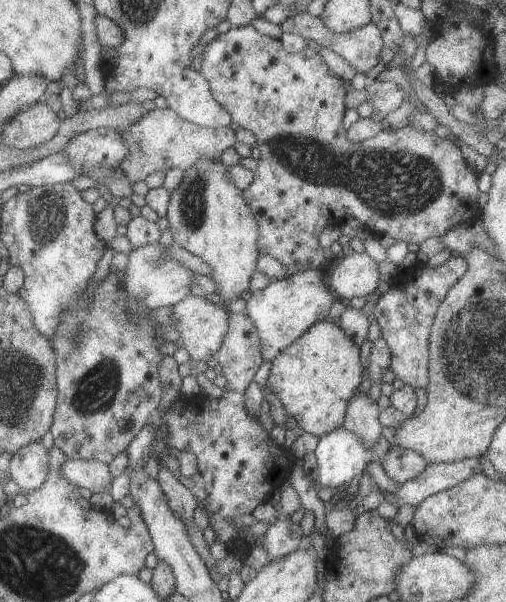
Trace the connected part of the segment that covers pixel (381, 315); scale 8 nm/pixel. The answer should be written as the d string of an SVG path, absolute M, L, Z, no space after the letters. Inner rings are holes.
M453 254L444 264L429 266L416 263L409 268L397 270L389 284L391 289L381 293L374 308L380 326L381 337L388 342L392 361L389 369L396 378L414 389L425 389L429 384L430 332L440 302L449 289L467 272L468 262L462 255Z

